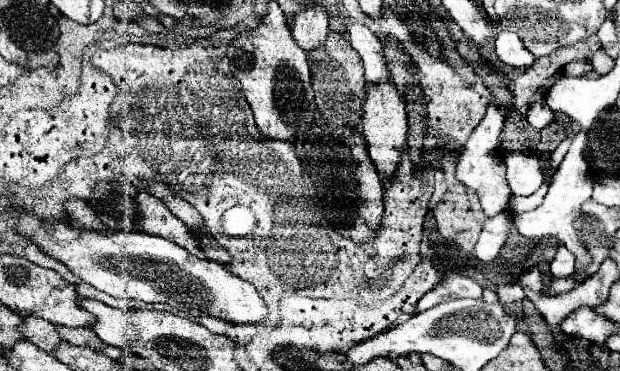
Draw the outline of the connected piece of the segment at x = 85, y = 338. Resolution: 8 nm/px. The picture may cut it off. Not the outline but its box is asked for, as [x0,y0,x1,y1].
[57,327,105,351]

